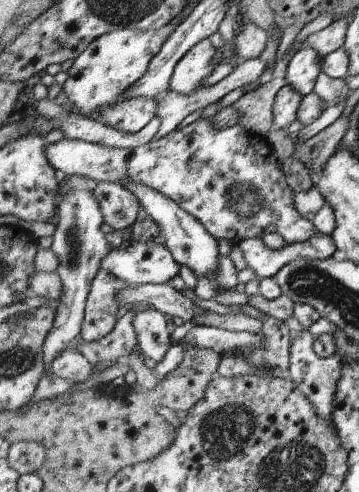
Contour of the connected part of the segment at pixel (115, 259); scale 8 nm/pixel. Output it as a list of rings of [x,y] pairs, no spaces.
[[[131,240],[113,249],[103,269],[118,275],[126,283],[168,284],[178,277],[180,265],[167,244]]]

